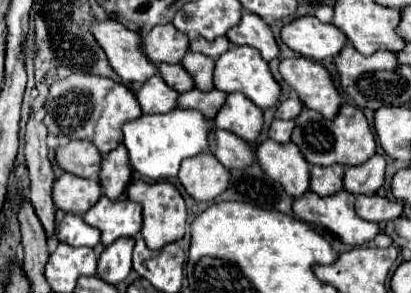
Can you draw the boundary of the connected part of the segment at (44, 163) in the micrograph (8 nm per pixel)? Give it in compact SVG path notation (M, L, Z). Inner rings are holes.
M33 115L27 121L27 133L25 133L25 159L31 179L31 193L29 201L35 207L35 213L47 233L49 241L57 239L55 231L55 203L53 203L53 167L49 161L49 147L45 143L47 127L43 121L35 121Z

